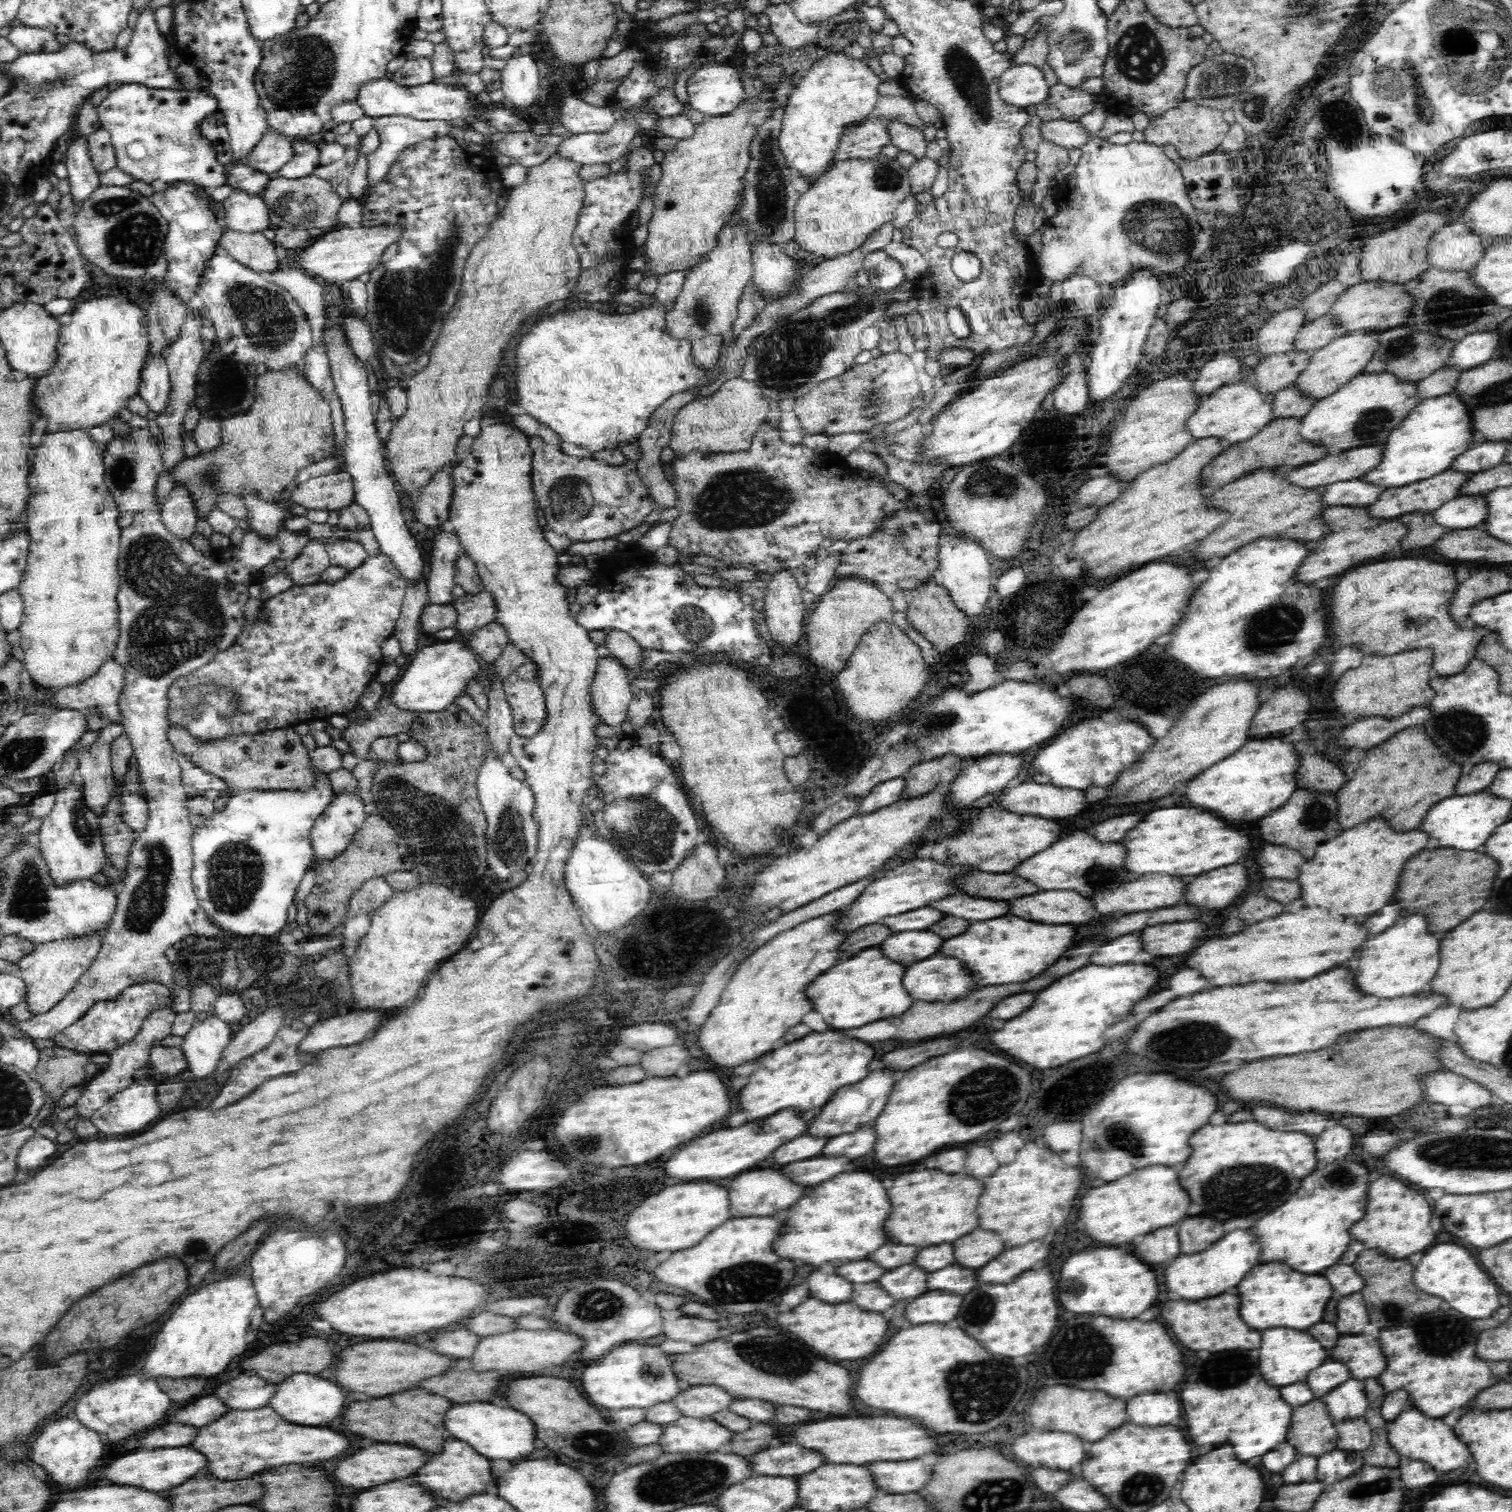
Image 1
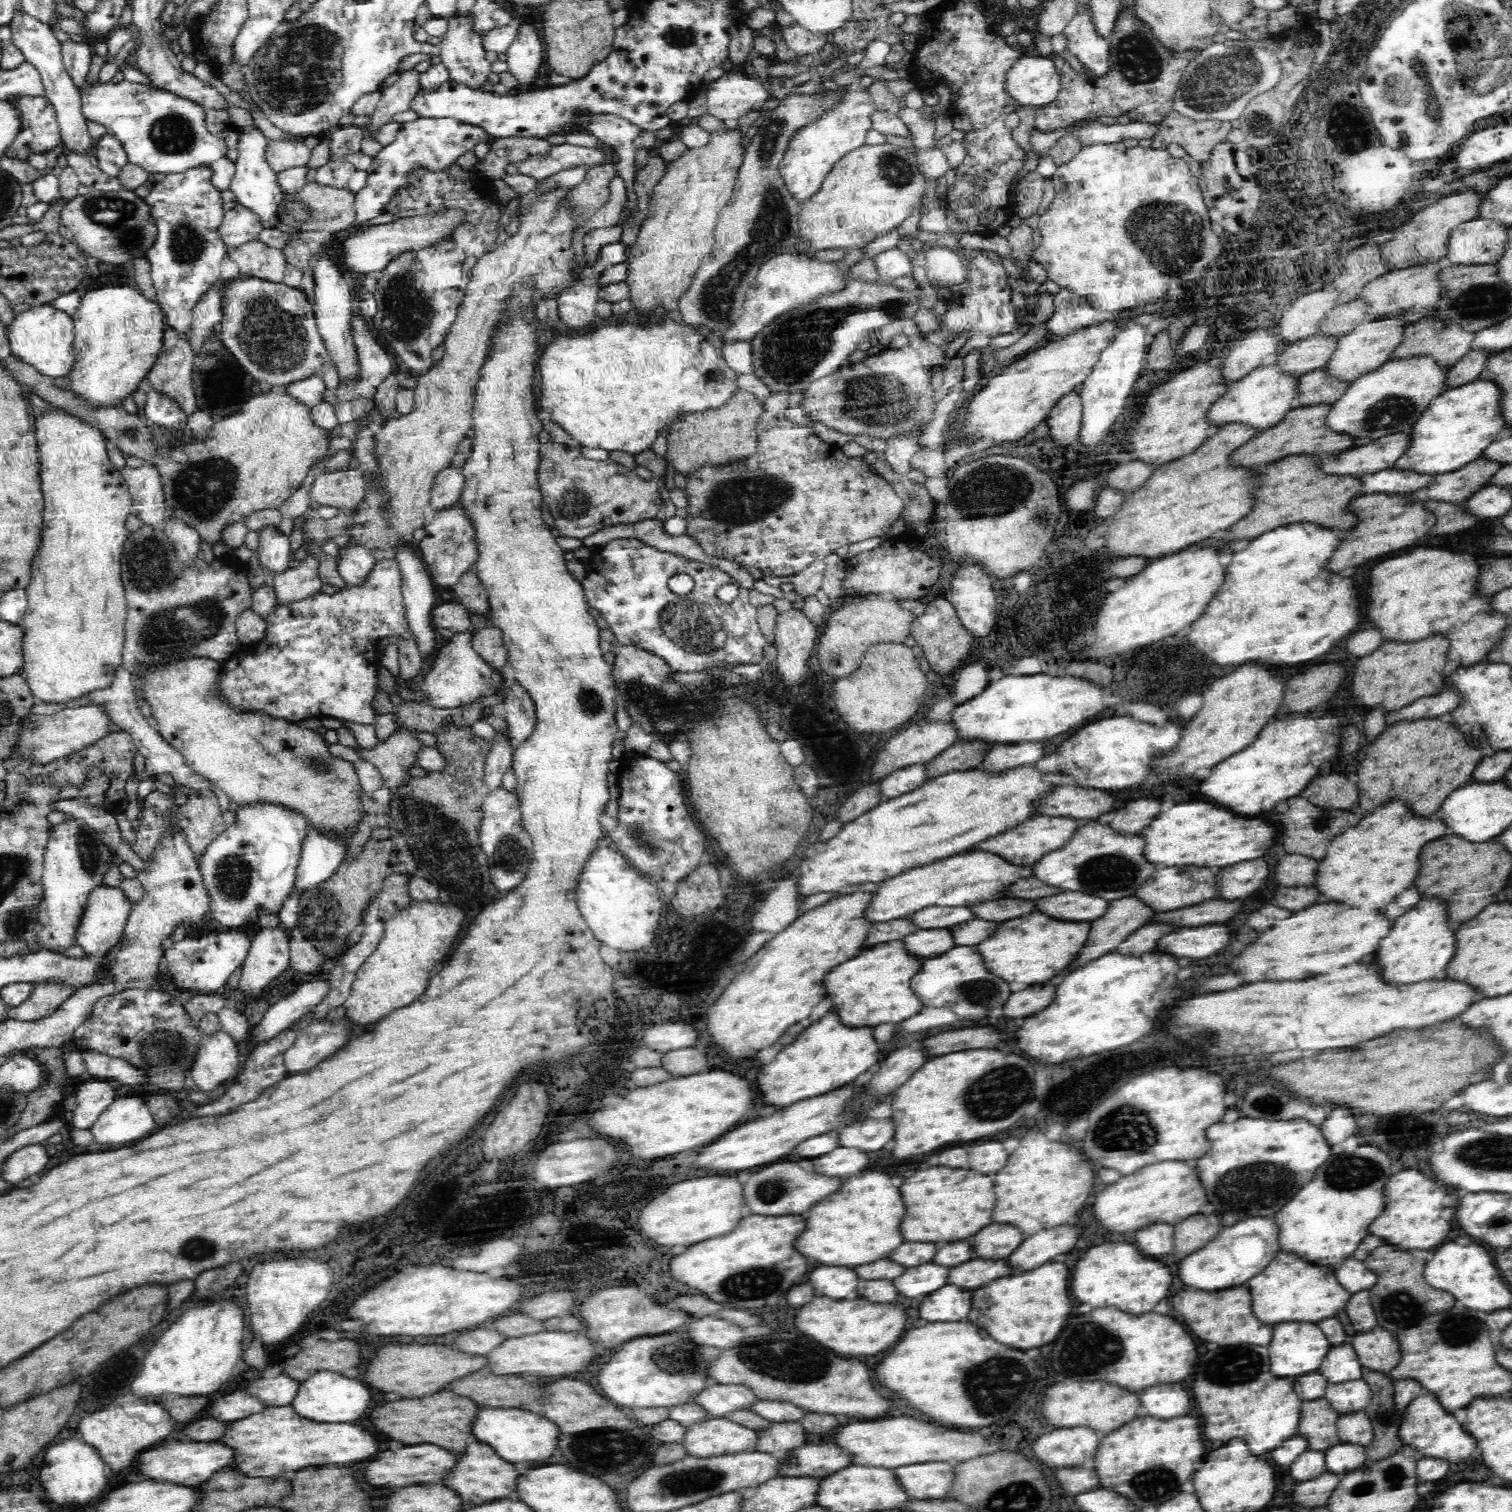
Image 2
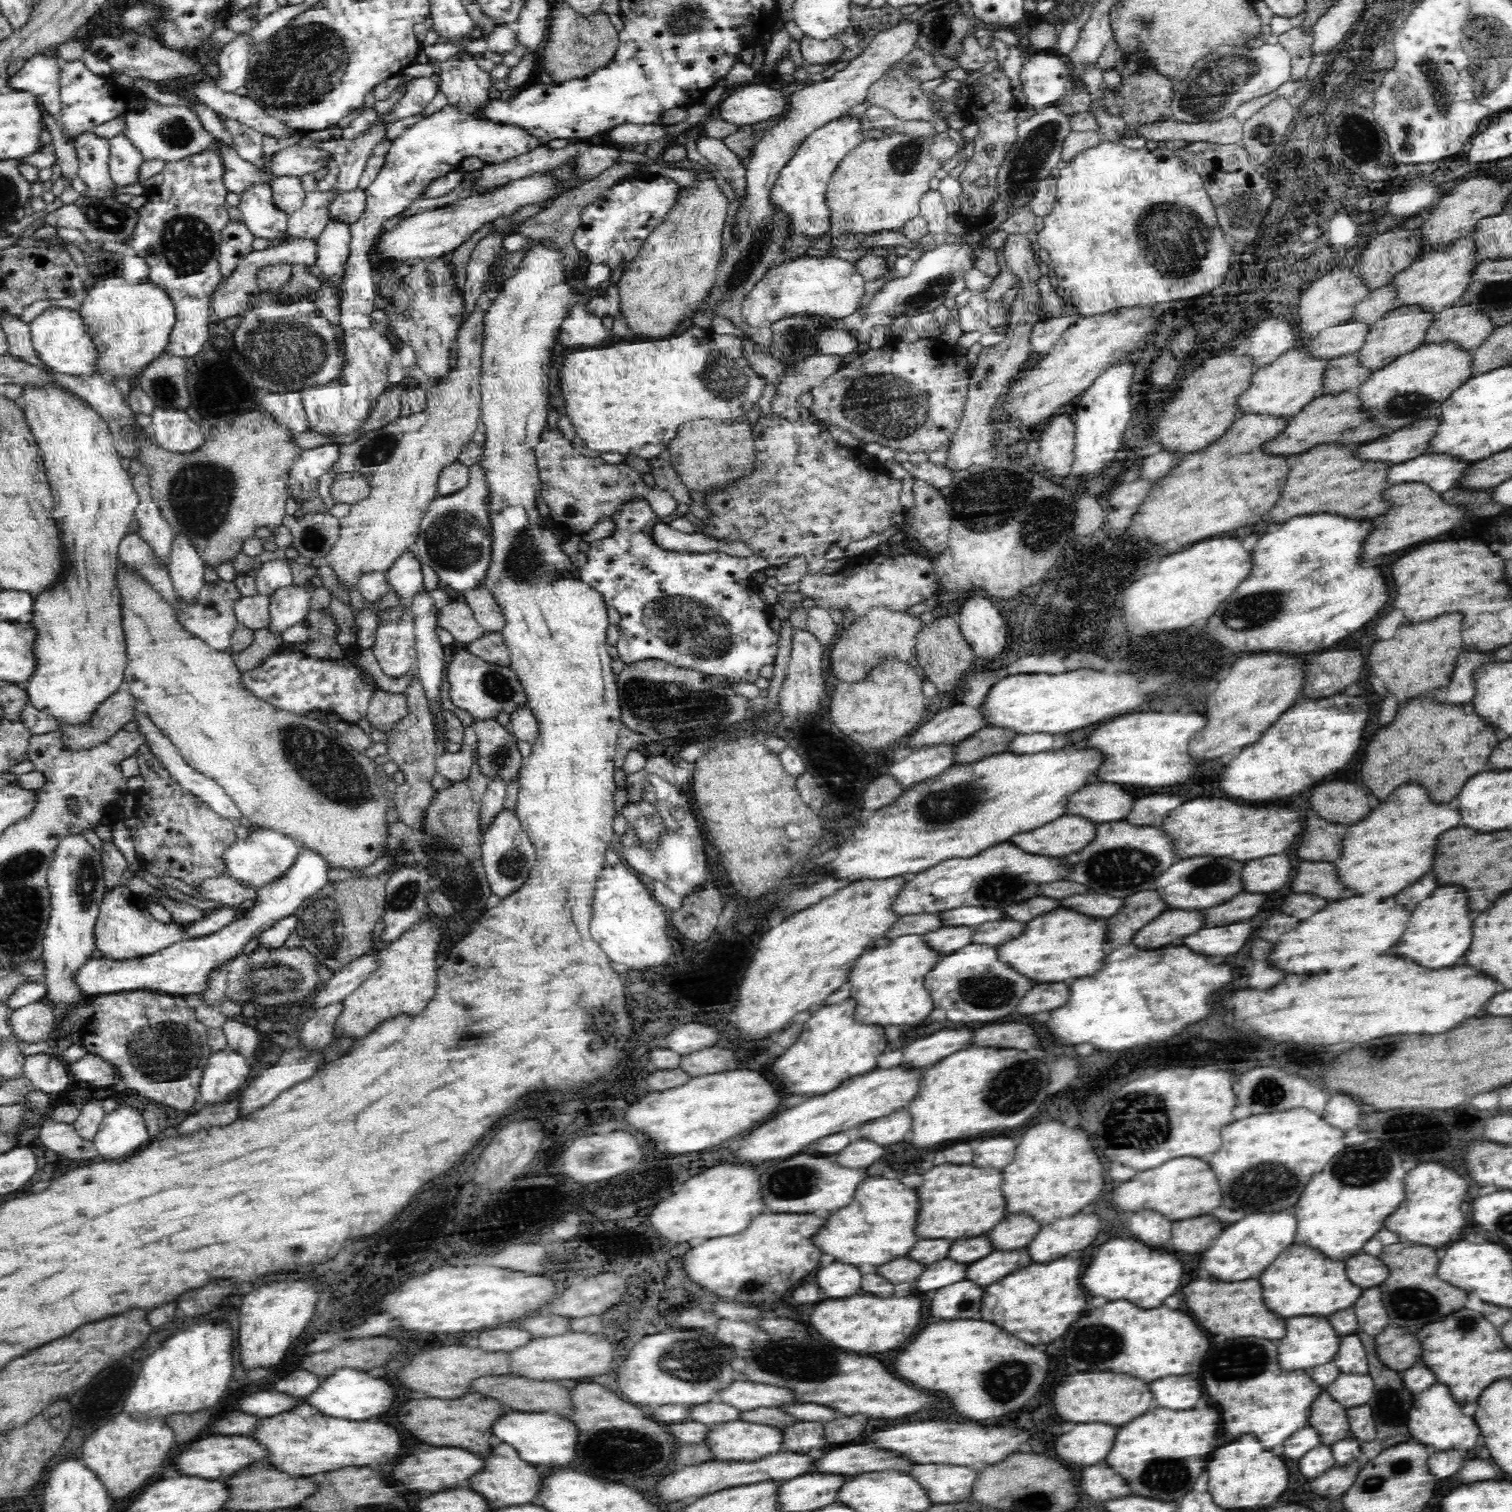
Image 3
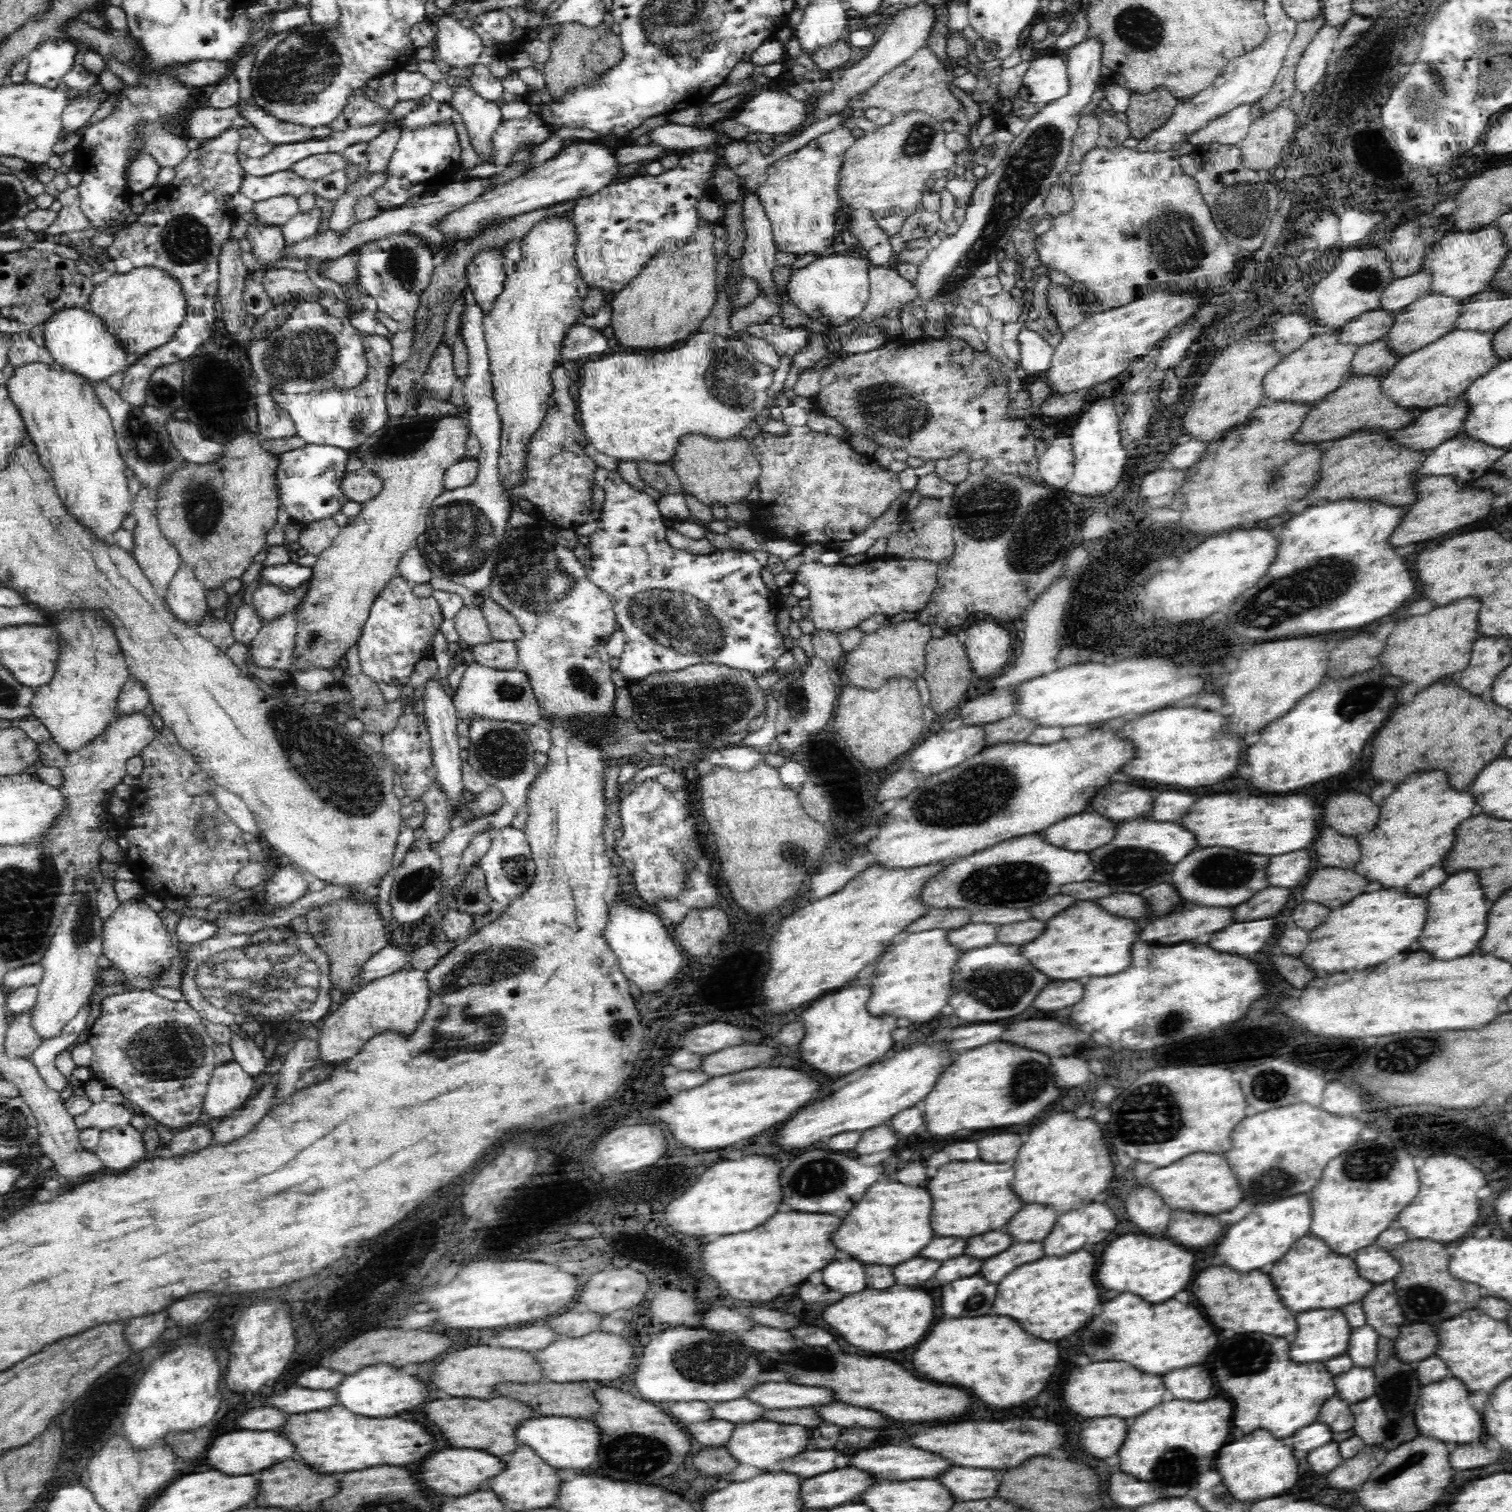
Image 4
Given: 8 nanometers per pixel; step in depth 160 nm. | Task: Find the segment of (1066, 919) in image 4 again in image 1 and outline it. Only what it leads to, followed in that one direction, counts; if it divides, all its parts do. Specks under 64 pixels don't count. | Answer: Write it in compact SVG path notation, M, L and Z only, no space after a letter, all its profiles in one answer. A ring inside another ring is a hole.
M1000 916L992 920L978 920L962 934L948 938L940 954L960 958L974 974L974 982L980 986L1026 982L1044 972L1070 948L1070 924L1038 924L1018 916Z

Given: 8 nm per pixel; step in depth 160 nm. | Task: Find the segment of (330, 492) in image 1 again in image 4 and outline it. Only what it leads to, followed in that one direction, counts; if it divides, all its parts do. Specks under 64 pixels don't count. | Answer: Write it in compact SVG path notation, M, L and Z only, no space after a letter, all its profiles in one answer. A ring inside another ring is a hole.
M359 466L358 470L348 472L339 482L339 490L343 496L354 502L366 502L374 497L382 488L378 475L366 466Z

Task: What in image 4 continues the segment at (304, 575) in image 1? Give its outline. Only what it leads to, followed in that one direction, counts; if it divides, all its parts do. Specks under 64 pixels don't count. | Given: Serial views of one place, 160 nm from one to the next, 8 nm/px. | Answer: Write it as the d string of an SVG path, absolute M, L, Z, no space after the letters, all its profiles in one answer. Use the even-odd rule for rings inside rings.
M296 613L268 620L260 627L249 647L249 658L258 668L288 671L298 660L296 651Z

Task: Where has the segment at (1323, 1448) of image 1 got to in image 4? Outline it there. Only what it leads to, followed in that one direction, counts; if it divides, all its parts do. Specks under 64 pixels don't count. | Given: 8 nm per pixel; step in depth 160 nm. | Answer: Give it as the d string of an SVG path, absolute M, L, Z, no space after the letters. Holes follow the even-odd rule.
M1340 1396L1328 1398L1320 1410L1318 1422L1328 1424L1336 1438L1351 1433L1355 1426L1354 1413L1350 1410L1351 1404L1344 1402Z

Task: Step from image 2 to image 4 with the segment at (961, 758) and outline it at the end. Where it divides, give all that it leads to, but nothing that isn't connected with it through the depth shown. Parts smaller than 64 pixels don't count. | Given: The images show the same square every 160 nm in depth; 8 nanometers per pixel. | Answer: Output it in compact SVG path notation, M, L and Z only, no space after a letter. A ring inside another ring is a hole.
M1011 714L1009 717L985 724L984 739L986 739L986 744L984 746L1024 742L1035 727L1034 722L1030 722L1030 719L1019 718L1018 715Z

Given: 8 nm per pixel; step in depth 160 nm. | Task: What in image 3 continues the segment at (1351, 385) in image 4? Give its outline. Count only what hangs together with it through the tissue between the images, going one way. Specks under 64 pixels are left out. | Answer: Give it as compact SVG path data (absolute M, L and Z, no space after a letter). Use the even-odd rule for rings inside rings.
M1350 390L1335 395L1323 394L1311 400L1310 404L1306 404L1300 412L1288 418L1286 428L1279 433L1279 436L1259 448L1263 454L1290 457L1308 452L1318 445L1336 444L1357 447L1383 435L1382 426L1367 422L1365 414L1361 414L1355 390Z

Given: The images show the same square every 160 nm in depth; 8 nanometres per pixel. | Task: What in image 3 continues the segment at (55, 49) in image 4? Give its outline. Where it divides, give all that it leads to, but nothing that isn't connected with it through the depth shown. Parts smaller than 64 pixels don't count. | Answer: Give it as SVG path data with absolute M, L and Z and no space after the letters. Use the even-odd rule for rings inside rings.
M41 53L35 54L26 60L14 77L8 77L7 89L28 91L36 95L47 112L58 121L62 135L66 135L66 139L73 143L74 137L69 136L61 124L59 72L64 69L64 65L59 55L58 58L47 58Z

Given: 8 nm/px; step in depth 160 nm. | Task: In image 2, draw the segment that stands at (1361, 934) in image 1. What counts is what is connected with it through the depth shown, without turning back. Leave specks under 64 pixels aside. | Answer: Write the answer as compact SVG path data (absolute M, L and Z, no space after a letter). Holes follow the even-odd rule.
M1316 904L1306 910L1294 912L1290 918L1286 918L1282 922L1276 922L1276 926L1262 932L1254 944L1250 944L1240 956L1236 956L1232 960L1232 964L1236 964L1238 974L1246 982L1302 980L1302 978L1310 978L1314 974L1322 974L1322 972L1330 970L1330 964L1346 966L1348 962L1350 964L1360 962L1364 956L1372 954L1374 948L1378 948L1378 940L1382 940L1382 936L1386 936L1386 928L1390 928L1390 920L1384 914L1380 914L1378 910L1362 910L1362 908L1354 908L1352 904Z

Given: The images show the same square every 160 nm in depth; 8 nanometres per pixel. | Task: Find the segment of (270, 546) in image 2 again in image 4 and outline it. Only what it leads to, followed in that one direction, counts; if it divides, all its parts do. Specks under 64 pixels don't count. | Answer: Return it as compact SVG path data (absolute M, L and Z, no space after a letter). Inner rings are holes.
M304 582L302 586L294 588L292 593L286 593L275 584L264 584L253 592L251 605L262 624L266 624L268 620L273 621L283 614L293 612L294 608L301 605L307 595L308 585L308 582Z

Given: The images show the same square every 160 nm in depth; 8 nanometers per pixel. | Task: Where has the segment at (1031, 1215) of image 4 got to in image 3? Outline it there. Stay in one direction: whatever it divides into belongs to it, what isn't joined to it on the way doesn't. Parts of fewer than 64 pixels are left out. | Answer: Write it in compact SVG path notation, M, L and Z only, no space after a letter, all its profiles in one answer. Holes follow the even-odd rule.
M1006 1216L988 1232L988 1236L996 1250L1018 1250L1026 1248L1038 1232L1040 1228L1034 1224L1034 1220L1026 1220L1026 1216Z

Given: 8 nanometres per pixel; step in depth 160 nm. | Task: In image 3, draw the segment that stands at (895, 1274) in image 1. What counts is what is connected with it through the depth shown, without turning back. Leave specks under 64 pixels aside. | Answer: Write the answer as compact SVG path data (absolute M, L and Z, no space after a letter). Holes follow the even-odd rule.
M944 1258L940 1262L930 1264L922 1272L922 1276L916 1280L916 1286L918 1286L918 1290L928 1292L928 1290L938 1290L938 1288L950 1286L964 1278L966 1278L966 1264L954 1264L954 1260Z

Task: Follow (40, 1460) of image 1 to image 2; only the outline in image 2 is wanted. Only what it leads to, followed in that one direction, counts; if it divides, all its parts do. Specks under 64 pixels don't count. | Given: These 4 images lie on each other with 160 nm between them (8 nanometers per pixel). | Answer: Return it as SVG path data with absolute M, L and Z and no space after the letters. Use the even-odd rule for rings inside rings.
M68 1438L52 1446L48 1444L44 1450L44 1456L46 1458L42 1460L39 1478L44 1494L50 1502L62 1508L74 1508L74 1504L87 1505L94 1501L94 1498L102 1496L102 1492L106 1492L110 1468L106 1468L100 1452L88 1442Z

